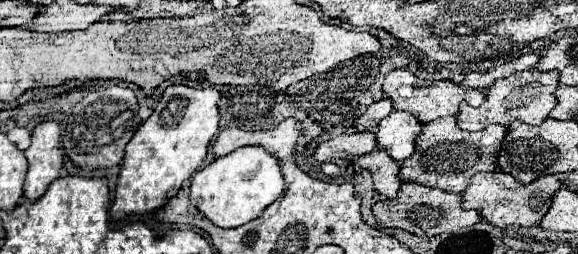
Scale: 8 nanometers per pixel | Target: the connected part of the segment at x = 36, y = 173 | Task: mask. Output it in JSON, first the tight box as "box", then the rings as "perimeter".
{"box":[23,119,63,199],"perimeter":[[[55,119],[41,121],[31,133],[31,145],[25,149],[29,161],[23,195],[39,199],[49,183],[61,175],[63,147],[61,147],[61,123]]]}

